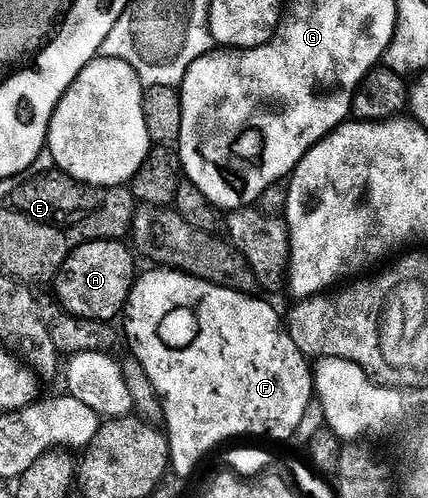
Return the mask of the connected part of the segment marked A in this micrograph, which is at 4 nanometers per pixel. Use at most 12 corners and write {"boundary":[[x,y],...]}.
{"boundary":[[88,241],[55,278],[65,314],[111,322],[134,284],[134,253]]}

